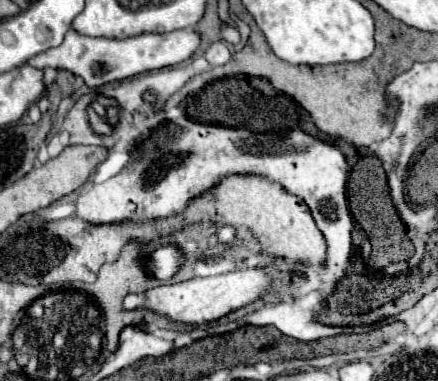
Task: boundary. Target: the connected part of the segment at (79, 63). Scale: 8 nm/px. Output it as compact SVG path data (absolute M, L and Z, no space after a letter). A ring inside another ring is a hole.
M70 29L60 47L34 55L32 59L28 59L28 65L36 67L36 69L46 69L46 67L66 69L66 71L82 77L82 81L90 89L96 89L106 83L134 77L134 75L140 75L140 73L146 73L152 69L178 65L194 55L194 51L200 45L200 39L202 39L202 35L194 29L184 29L184 31L180 29L180 31L172 31L172 33L162 33L162 35L142 33L142 35L134 35L128 39L106 39L106 37L94 39L94 37L86 37L86 35L80 35L74 29Z

